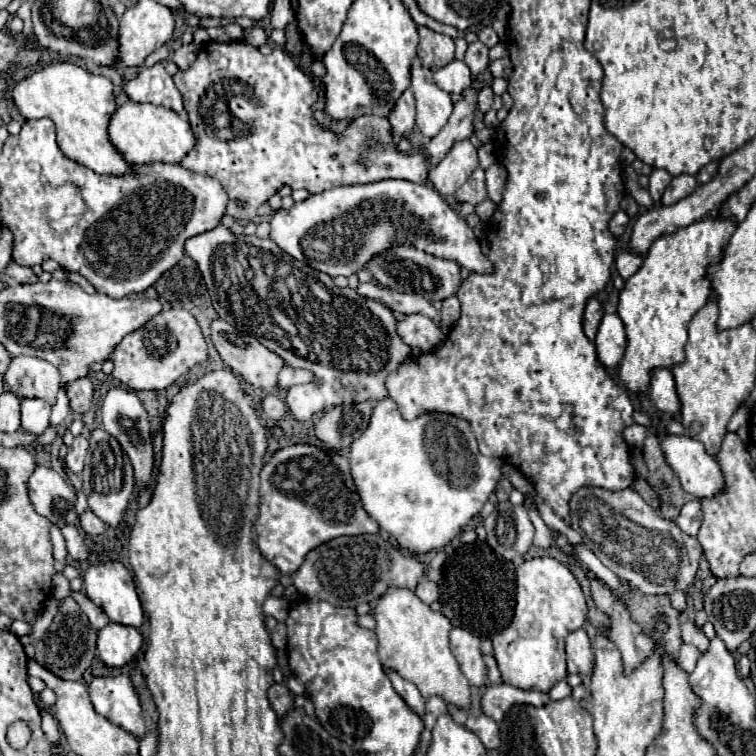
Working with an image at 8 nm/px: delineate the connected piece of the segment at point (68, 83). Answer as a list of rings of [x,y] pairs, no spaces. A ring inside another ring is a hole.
[[[55,60],[31,72],[27,78],[19,80],[13,88],[13,102],[21,112],[21,116],[27,120],[37,120],[37,118],[53,120],[57,130],[57,144],[67,158],[91,168],[97,174],[123,176],[129,164],[113,148],[107,136],[107,124],[111,112],[115,112],[117,108],[115,98],[119,94],[121,88],[115,86],[111,80],[99,74],[91,74],[89,70],[73,62]]]

